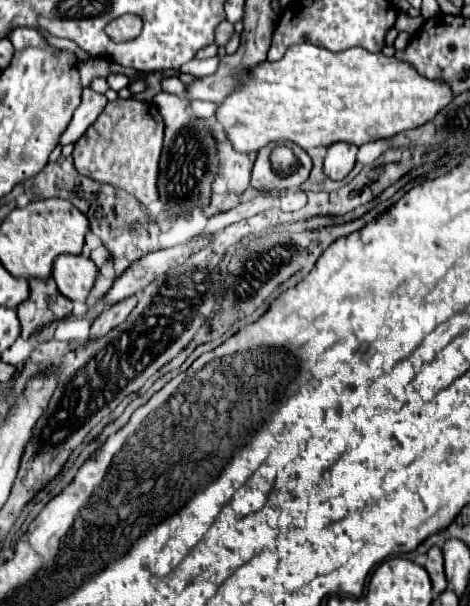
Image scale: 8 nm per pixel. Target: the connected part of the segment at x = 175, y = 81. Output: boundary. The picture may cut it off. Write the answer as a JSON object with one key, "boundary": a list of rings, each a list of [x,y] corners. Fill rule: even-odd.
{"boundary":[[[177,76],[163,78],[163,80],[161,80],[161,88],[163,88],[165,92],[169,92],[169,94],[177,94],[177,96],[181,96],[181,94],[185,92],[185,84],[183,84]]]}

